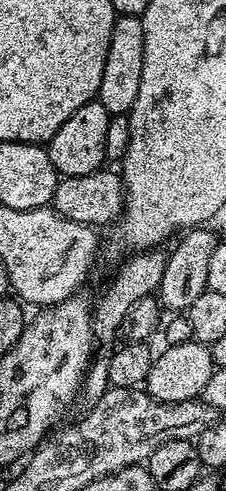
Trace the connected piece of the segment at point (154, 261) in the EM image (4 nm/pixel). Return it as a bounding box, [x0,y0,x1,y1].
[81,250,168,405]

